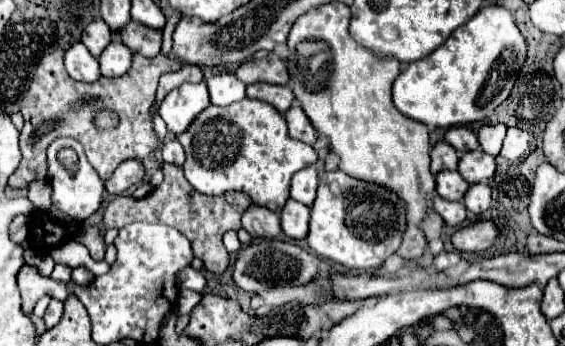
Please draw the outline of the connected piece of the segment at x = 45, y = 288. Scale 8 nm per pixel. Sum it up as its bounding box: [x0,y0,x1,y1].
[18,265,68,315]

